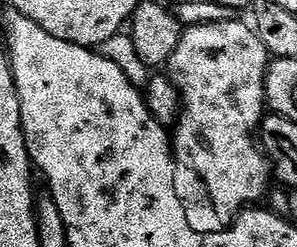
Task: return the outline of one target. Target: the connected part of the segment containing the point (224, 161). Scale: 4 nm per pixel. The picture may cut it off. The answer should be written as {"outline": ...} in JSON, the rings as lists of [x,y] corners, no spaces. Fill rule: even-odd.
{"outline":[[[239,19],[190,25],[181,32],[178,47],[166,66],[166,76],[180,93],[180,116],[171,134],[172,148],[178,159],[200,172],[216,197],[214,207],[207,213],[194,215],[194,223],[220,229],[220,225],[231,225],[245,209],[265,200],[270,188],[270,162],[258,148],[256,136],[266,116],[264,79],[269,60],[255,28],[251,24],[243,25]]]}

